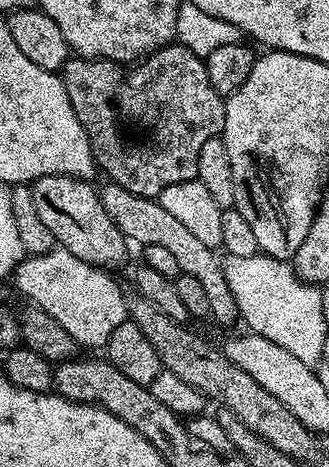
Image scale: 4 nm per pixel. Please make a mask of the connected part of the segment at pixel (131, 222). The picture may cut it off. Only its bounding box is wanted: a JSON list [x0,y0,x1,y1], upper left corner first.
[99,183,238,325]

